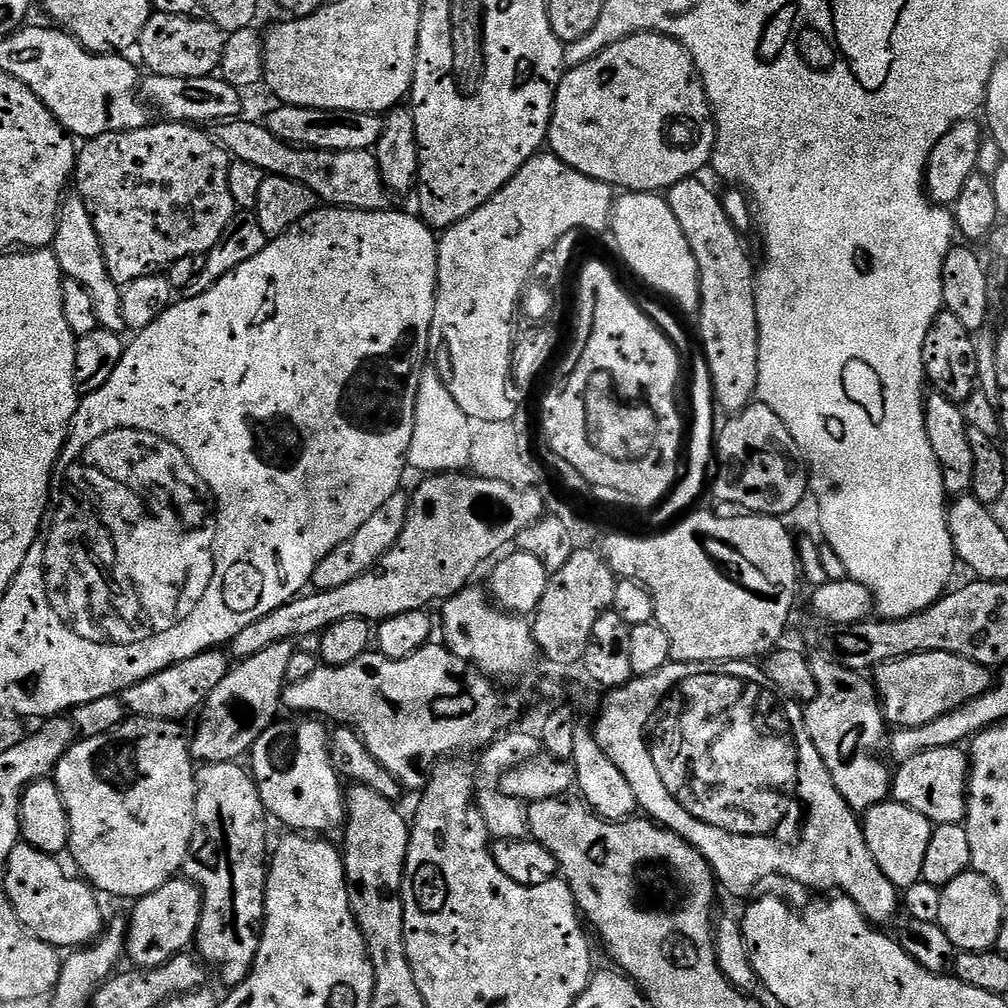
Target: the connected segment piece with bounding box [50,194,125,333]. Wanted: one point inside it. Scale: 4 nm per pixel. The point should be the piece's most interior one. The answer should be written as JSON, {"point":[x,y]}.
{"point":[77,246]}

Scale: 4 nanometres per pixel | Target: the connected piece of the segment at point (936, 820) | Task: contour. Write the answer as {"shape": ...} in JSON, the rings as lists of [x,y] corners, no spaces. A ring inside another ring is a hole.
{"shape":[[[963,747],[926,750],[926,754],[918,754],[918,758],[910,758],[910,762],[895,769],[890,796],[895,803],[918,810],[933,825],[964,824],[968,815],[969,775],[970,756]]]}

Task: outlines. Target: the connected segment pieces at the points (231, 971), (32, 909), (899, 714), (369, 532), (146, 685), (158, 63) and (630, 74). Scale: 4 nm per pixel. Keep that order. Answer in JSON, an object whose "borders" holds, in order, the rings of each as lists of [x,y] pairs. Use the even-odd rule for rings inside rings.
{"borders":[[[[236,762],[204,764],[197,771],[196,829],[182,869],[204,895],[195,951],[227,986],[241,984],[250,975],[258,954],[260,932],[264,929],[266,861],[270,856],[264,803],[251,771],[240,766]]],[[[23,842],[17,844],[8,859],[8,869],[2,878],[2,891],[10,898],[21,922],[39,940],[51,944],[57,950],[75,950],[91,944],[104,931],[106,916],[100,913],[100,904],[96,901],[98,896],[92,885],[80,878],[71,880],[58,861],[56,856],[48,856],[34,846]]],[[[927,652],[926,654],[914,654],[905,660],[892,660],[888,664],[882,664],[874,672],[874,683],[877,693],[882,701],[882,707],[887,723],[902,728],[917,728],[926,726],[928,722],[934,722],[947,712],[953,712],[971,700],[977,700],[994,683],[994,676],[983,664],[975,664],[954,654],[945,652]]],[[[404,490],[396,492],[390,498],[390,502],[384,503],[366,521],[366,526],[362,526],[362,530],[358,530],[358,534],[354,534],[349,540],[342,542],[342,546],[338,546],[333,552],[326,554],[326,558],[322,558],[322,562],[318,562],[318,566],[312,575],[311,587],[318,592],[334,590],[338,586],[346,586],[363,572],[368,572],[379,562],[380,557],[384,556],[396,545],[408,522],[409,511],[409,493]]],[[[213,650],[203,652],[194,658],[186,658],[177,664],[171,664],[166,670],[130,686],[123,692],[122,699],[125,709],[133,717],[145,716],[155,720],[187,721],[187,716],[203,708],[206,698],[214,694],[218,682],[226,678],[230,671],[229,657],[223,656],[223,651]],[[228,659],[228,660],[227,660]]],[[[153,11],[138,41],[141,60],[139,60],[139,63],[141,65],[144,63],[148,67],[147,71],[153,76],[165,76],[166,78],[202,78],[203,76],[211,76],[219,69],[222,62],[225,39],[226,33],[215,22],[207,18],[162,14]]],[[[639,32],[622,42],[614,42],[614,46],[602,50],[602,54],[590,58],[582,66],[568,68],[565,71],[556,91],[556,101],[552,107],[552,121],[548,127],[546,144],[550,149],[551,155],[556,156],[574,170],[578,170],[590,178],[601,180],[620,190],[660,194],[672,188],[678,182],[693,179],[697,174],[700,174],[703,168],[707,169],[709,167],[712,152],[716,149],[716,122],[712,115],[712,107],[708,101],[708,95],[704,89],[704,83],[696,72],[696,67],[688,51],[677,40],[669,36],[663,36],[657,32]]]]}

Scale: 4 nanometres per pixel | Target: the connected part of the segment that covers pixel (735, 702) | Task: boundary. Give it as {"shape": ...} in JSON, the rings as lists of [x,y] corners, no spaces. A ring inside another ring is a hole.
{"shape":[[[714,673],[686,678],[664,697],[658,723],[650,732],[650,747],[654,766],[658,766],[662,782],[666,782],[666,790],[694,818],[730,834],[771,836],[787,818],[788,811],[791,808],[793,811],[800,786],[800,753],[793,729],[788,729],[787,718],[780,712],[768,712],[772,708],[773,693],[752,692],[745,680]]]}

